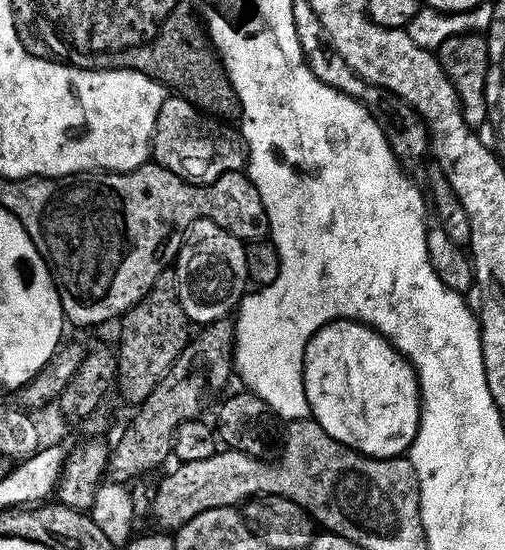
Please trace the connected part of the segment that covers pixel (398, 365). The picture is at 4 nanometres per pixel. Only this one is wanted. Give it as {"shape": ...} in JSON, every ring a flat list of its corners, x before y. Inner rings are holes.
{"shape":[[340,320,313,335,303,357,303,391,310,417,333,440,369,458,398,458,411,449,419,427,419,381,407,359,370,326]]}

